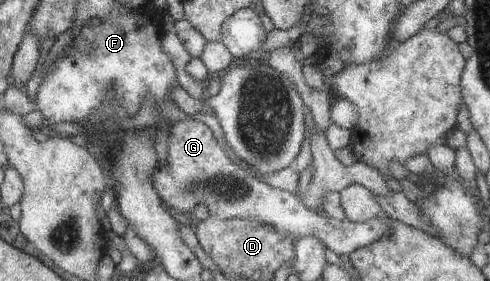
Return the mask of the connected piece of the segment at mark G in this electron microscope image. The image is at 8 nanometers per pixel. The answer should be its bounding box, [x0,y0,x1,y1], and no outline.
[151,118,395,257]

